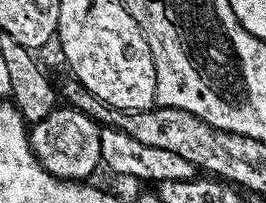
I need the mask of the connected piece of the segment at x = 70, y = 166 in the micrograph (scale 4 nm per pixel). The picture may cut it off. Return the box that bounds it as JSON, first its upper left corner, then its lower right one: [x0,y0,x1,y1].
[30,108,101,180]

